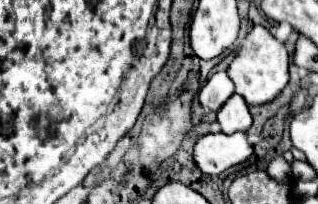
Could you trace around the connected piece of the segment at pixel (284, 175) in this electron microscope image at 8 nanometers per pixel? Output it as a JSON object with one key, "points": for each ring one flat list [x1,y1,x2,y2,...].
{"points":[[275,156,267,166,267,174,275,180,289,180,291,178,291,166,283,156]]}

